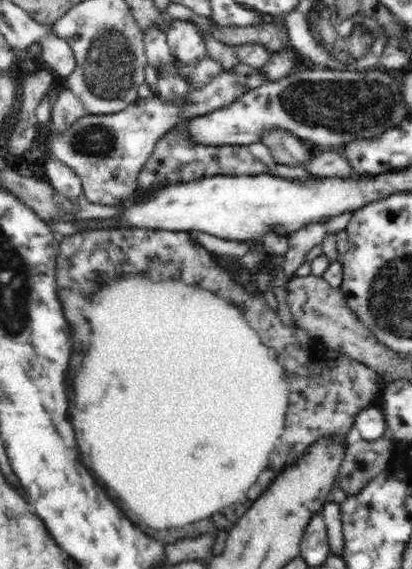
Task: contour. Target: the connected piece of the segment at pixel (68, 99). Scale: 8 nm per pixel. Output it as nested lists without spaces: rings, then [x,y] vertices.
[[[60,91],[52,106],[49,125],[55,133],[62,133],[86,115],[83,103],[71,92]]]

